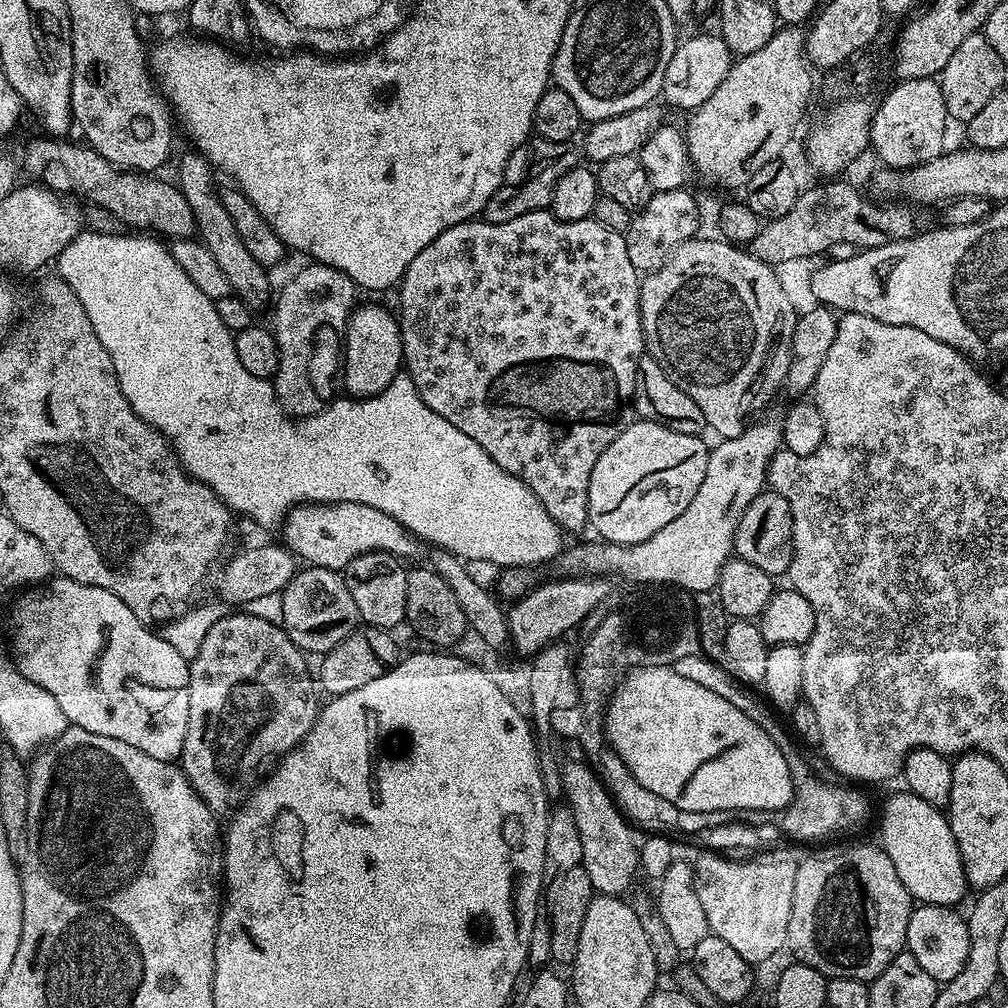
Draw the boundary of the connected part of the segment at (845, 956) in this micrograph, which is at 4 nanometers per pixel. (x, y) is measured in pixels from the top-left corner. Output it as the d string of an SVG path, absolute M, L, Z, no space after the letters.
M844 844L841 848L820 846L804 861L796 864L794 902L790 906L787 951L792 951L797 961L814 966L829 978L858 978L865 982L875 980L898 953L906 948L906 926L914 907L911 894L902 886L894 862L883 848L872 844Z

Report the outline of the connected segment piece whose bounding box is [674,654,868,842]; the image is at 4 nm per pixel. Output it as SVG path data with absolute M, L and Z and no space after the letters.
M701 654L690 658L678 658L674 667L678 674L682 674L682 678L691 678L692 681L698 682L698 686L706 686L706 690L714 690L714 694L722 694L722 698L726 698L726 702L730 702L733 706L744 708L746 704L744 708L746 718L750 718L758 726L762 726L762 730L766 730L766 734L770 734L770 738L774 738L774 742L780 747L786 758L786 766L790 766L792 775L794 791L792 802L788 807L780 809L779 812L773 812L771 815L764 811L744 811L740 814L741 821L749 826L764 828L769 820L772 820L777 830L785 832L790 839L820 840L816 842L828 842L831 841L828 840L831 836L844 836L847 832L862 827L868 820L868 800L859 792L861 789L856 786L845 786L843 783L840 783L841 785L827 784L822 777L815 776L811 766L808 765L807 758L796 749L797 741L794 739L793 733L786 727L785 721L783 724L778 718L780 716L760 696L761 701L758 697L752 696L747 704L744 699L747 698L749 689L741 684L723 663L715 664L715 662L717 662L715 659Z

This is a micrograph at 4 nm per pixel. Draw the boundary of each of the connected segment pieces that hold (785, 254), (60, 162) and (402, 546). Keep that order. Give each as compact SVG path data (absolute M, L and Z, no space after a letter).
M824 182L817 188L805 187L799 198L782 218L761 223L758 234L750 245L754 258L773 266L788 264L791 260L804 260L807 256L826 254L837 242L850 242L857 250L877 248L895 240L908 240L918 232L915 207L904 202L888 202L883 208L867 200L856 188L848 184Z
M43 138L44 140L32 140L28 144L28 149L24 152L24 160L22 158L22 168L23 171L29 172L31 179L33 181L39 182L44 185L45 188L50 189L51 192L61 193L69 198L77 198L76 196L88 196L88 204L95 206L97 208L105 208L106 210L110 210L110 214L116 217L117 221L121 225L129 224L129 229L132 230L147 230L149 233L155 234L157 237L164 238L162 236L168 236L167 238L178 238L181 232L186 231L195 231L195 224L193 222L193 214L190 210L190 206L186 202L186 198L180 193L179 187L175 183L167 184L164 180L155 180L157 177L152 174L145 174L142 172L129 172L127 168L119 168L118 166L114 166L110 162L106 162L106 158L102 158L102 154L98 154L93 150L93 148L89 148L85 146L83 143L80 144L71 144L71 139L68 138Z
M358 502L306 504L291 513L282 525L283 547L305 565L340 572L354 558L367 552L388 552L391 556L416 556L422 544L390 514Z

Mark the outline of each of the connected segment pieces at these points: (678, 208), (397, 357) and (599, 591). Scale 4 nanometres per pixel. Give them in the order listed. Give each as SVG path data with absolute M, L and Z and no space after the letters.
M675 188L665 192L653 192L652 197L632 217L632 224L624 233L626 250L630 253L630 262L634 262L637 272L647 274L656 272L668 260L668 256L680 244L693 239L697 235L696 227L700 224L700 212L696 209L696 200L684 188Z
M364 304L351 313L348 317L346 331L342 336L342 388L352 398L377 396L394 378L401 375L404 362L404 347L400 337L400 321L395 315L392 316L380 304Z
M568 576L560 579L564 580L548 580L545 584L538 585L537 588L535 585L507 609L508 638L511 647L516 647L525 658L531 658L542 649L547 648L549 644L559 641L563 637L560 636L563 632L568 632L571 628L579 629L586 614L610 591L610 584L607 584L604 576Z

